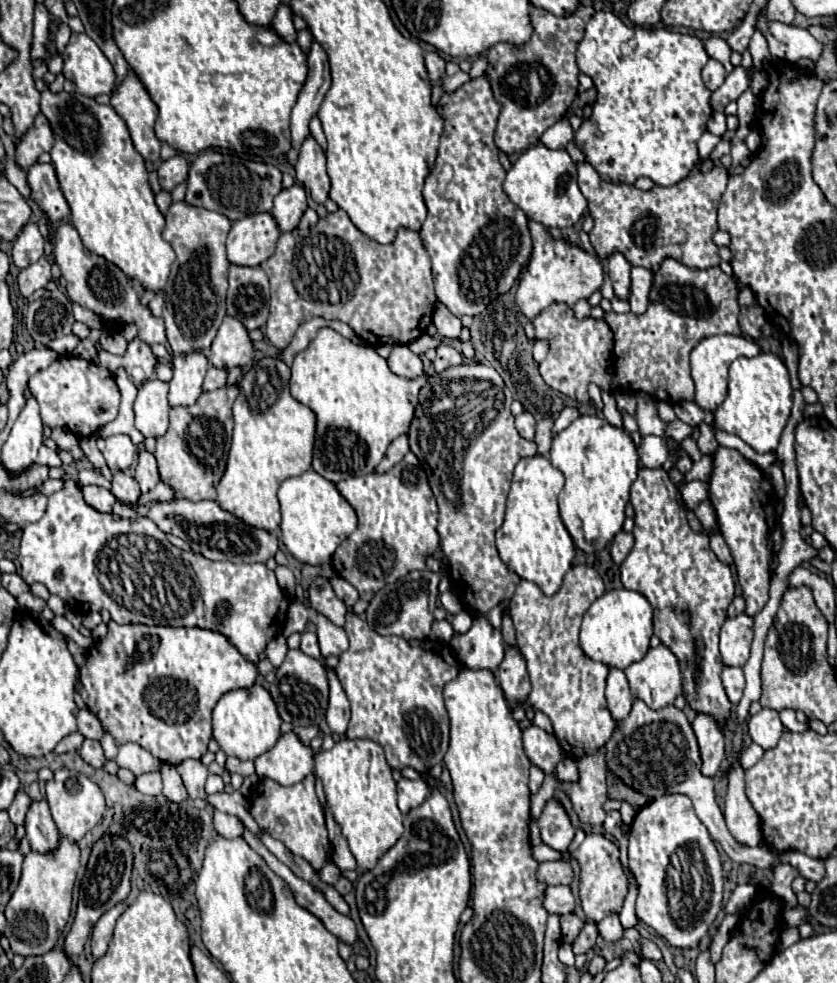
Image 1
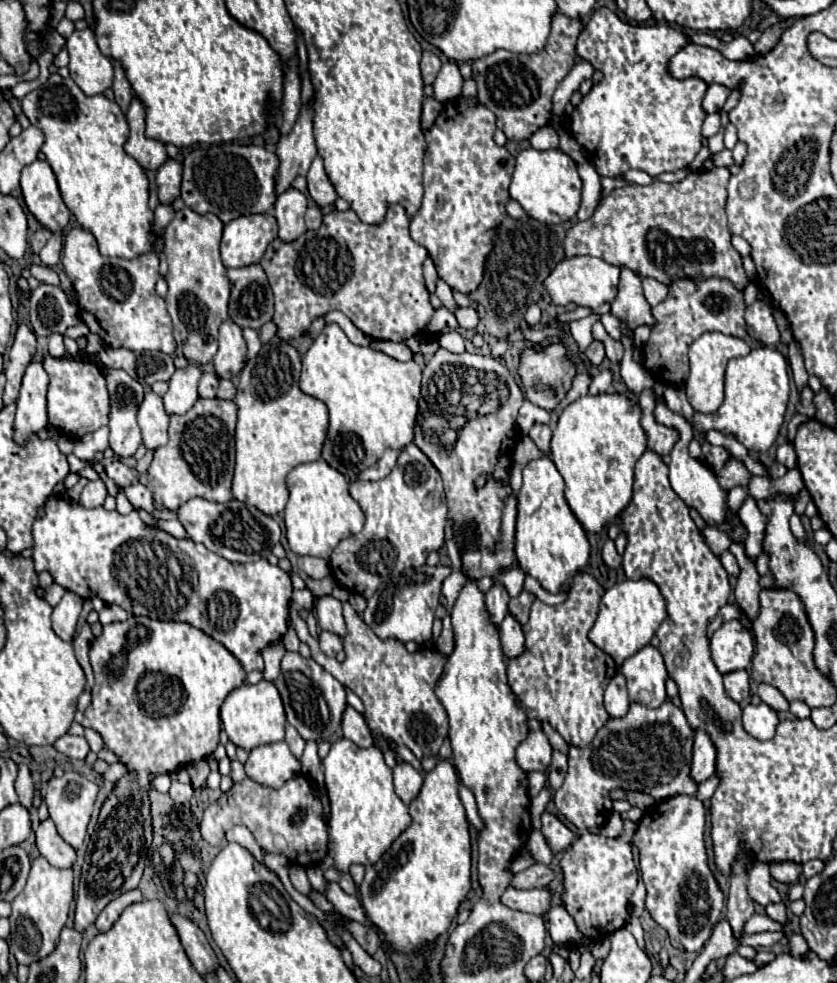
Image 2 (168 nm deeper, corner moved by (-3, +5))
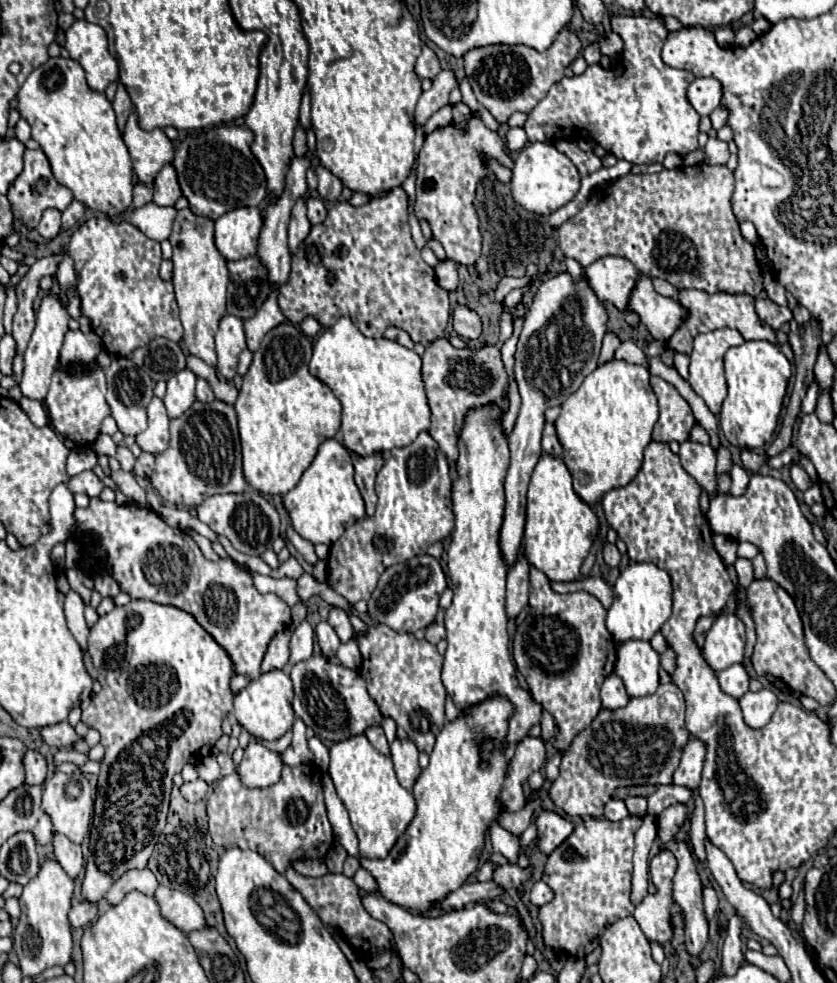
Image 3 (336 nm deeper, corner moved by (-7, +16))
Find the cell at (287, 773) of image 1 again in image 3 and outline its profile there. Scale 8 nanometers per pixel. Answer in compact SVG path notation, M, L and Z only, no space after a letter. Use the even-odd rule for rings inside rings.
M251 740L245 748L245 756L237 768L237 774L247 788L267 788L281 778L281 768L283 762L277 752L271 752Z

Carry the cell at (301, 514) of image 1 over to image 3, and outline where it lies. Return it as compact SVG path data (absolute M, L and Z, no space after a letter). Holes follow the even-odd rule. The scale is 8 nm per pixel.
M335 438L325 440L297 486L283 494L283 504L291 516L293 528L305 540L331 546L345 532L345 526L349 522L359 520L365 514L365 502L353 480L353 460L349 450Z

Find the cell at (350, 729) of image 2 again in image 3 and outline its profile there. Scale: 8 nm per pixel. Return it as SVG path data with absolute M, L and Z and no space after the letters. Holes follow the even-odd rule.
M373 726L373 728L369 728L369 730L365 732L365 736L367 736L367 740L369 740L381 754L389 756L389 742L387 742L387 738L385 738L381 726Z

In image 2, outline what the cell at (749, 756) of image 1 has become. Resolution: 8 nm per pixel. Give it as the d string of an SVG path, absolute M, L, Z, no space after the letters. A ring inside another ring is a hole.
M713 775L713 777L709 777L707 781L703 781L701 785L699 785L699 789L697 789L697 799L701 799L701 801L705 801L705 799L711 799L713 797L713 791L717 789L717 775Z

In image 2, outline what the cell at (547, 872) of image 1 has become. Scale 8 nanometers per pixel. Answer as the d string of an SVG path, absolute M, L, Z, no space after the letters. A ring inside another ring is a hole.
M535 863L529 869L517 873L513 877L513 887L517 889L537 889L537 887L545 887L555 879L555 871L549 865L543 863Z

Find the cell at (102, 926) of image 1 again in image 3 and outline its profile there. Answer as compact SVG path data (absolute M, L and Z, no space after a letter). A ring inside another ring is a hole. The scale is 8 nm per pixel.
M143 868L143 870L129 870L125 874L121 874L119 880L113 882L111 890L107 892L107 900L109 904L119 904L123 900L125 894L129 894L131 890L135 888L143 888L143 894L153 894L155 888L157 888L157 880L155 880L155 874L149 870L149 868Z

